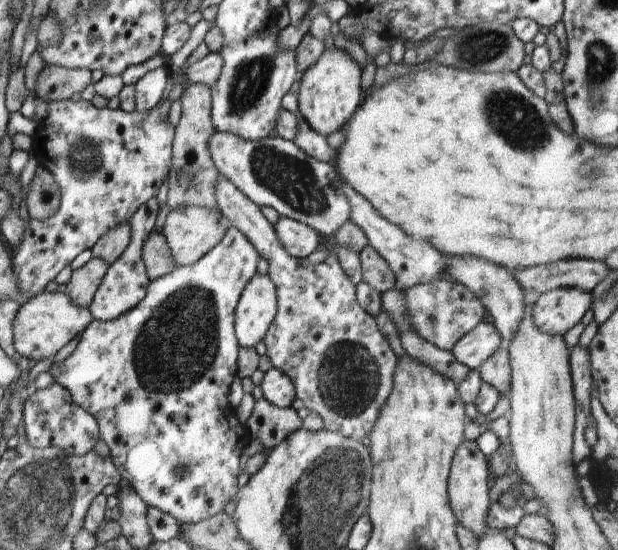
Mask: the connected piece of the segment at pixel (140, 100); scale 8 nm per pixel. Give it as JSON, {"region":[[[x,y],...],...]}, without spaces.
{"region":[[[164,66],[144,74],[134,86],[136,88],[136,111],[148,114],[158,102],[166,98],[170,86],[171,82]]]}

